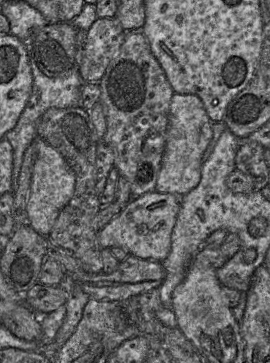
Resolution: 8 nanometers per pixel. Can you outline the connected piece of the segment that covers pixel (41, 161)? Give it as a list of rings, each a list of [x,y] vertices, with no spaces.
[[[35,139],[36,159],[33,165],[30,194],[27,201],[29,225],[40,235],[47,237],[61,212],[75,191],[75,174],[64,157],[45,140]]]

